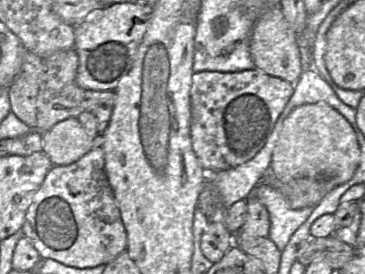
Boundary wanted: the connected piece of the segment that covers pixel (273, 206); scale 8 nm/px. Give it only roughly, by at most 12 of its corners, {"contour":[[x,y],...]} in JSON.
{"contour":[[264,182],[249,197],[270,216],[270,238],[283,251],[314,207],[293,209]]}

